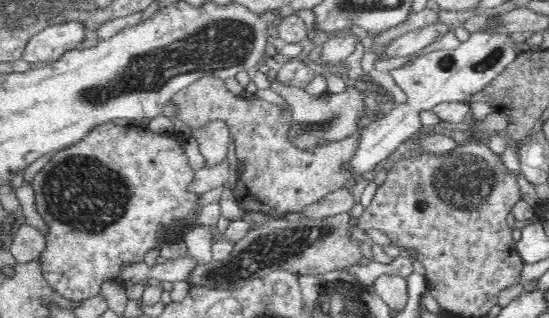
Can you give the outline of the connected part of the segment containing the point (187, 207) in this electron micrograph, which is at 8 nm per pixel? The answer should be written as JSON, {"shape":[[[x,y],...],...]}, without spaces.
{"shape":[[[105,123],[102,127],[93,129],[85,138],[80,139],[75,144],[57,152],[33,178],[31,186],[35,195],[35,207],[41,218],[45,220],[48,226],[48,233],[45,236],[46,246],[41,254],[42,271],[46,277],[46,281],[50,283],[55,290],[66,296],[68,299],[76,297],[79,300],[87,300],[92,296],[101,296],[99,293],[100,285],[105,280],[114,279],[118,282],[118,274],[120,268],[127,263],[138,263],[144,261],[147,251],[153,247],[158,250],[171,241],[183,241],[184,234],[196,223],[196,216],[200,213],[203,205],[196,203],[201,194],[193,194],[186,190],[186,186],[194,179],[196,170],[191,169],[187,163],[187,156],[184,155],[181,145],[185,143],[185,137],[173,137],[170,134],[161,134],[157,131],[151,131],[140,124],[122,125]]]}

